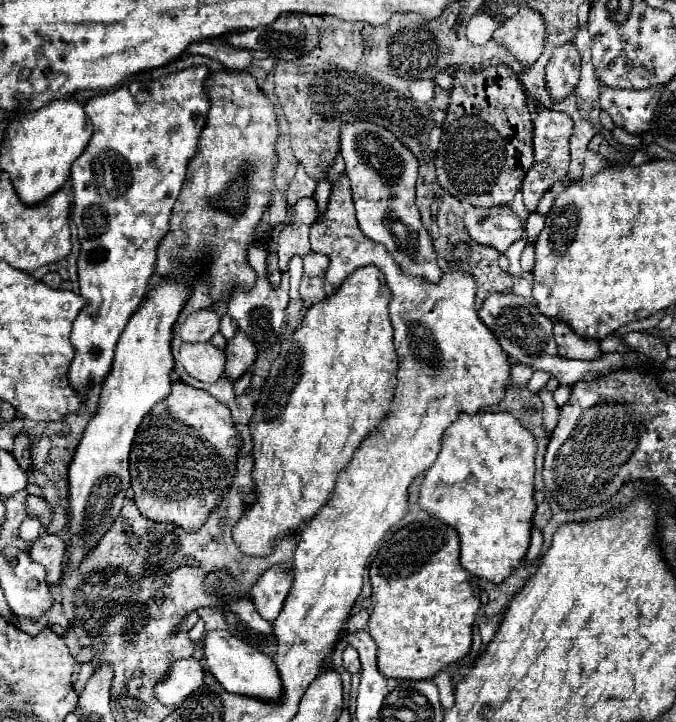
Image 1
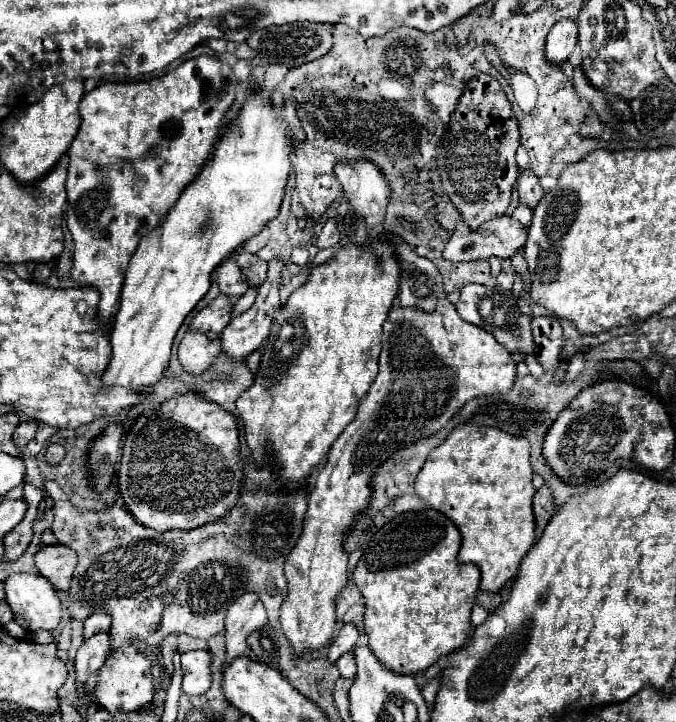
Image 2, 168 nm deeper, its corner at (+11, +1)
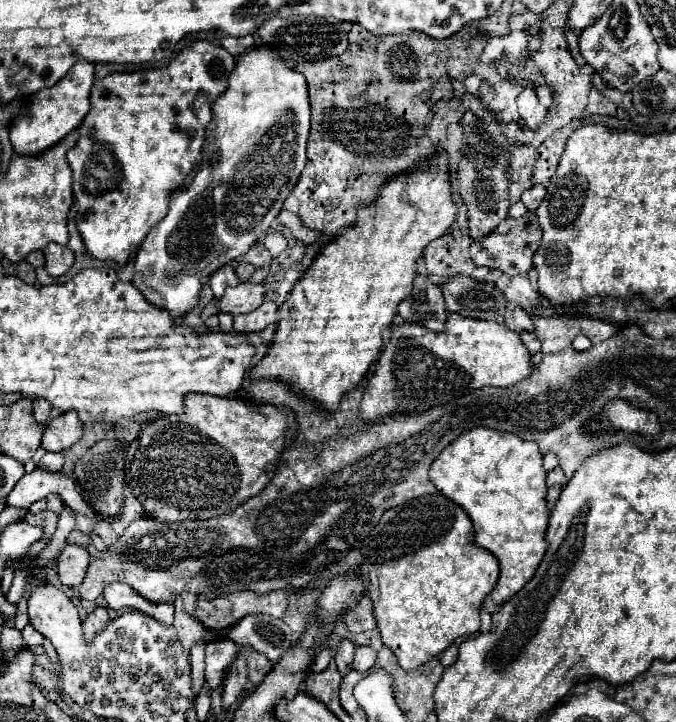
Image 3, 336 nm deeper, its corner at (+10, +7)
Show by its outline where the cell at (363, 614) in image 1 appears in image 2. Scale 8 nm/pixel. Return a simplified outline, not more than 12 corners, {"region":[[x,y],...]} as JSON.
{"region":[[351,624],[339,630],[327,652],[335,664],[339,656],[355,648],[359,636]]}

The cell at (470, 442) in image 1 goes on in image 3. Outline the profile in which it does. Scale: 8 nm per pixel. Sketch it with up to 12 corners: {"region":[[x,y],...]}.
{"region":[[474,428],[430,482],[500,562],[510,600],[548,544],[536,442]]}

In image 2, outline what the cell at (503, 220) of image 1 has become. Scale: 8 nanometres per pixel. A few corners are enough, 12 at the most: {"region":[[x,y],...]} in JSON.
{"region":[[509,216],[473,232],[459,222],[445,246],[451,262],[507,260],[527,226]]}

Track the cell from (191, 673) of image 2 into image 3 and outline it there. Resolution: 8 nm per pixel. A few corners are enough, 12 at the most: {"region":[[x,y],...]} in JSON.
{"region":[[228,638],[206,644],[206,684],[222,686],[236,644]]}

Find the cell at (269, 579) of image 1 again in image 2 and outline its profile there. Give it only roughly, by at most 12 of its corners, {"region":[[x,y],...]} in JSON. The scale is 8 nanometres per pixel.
{"region":[[247,592],[227,610],[225,664],[253,652],[247,636],[267,622],[257,594]]}

